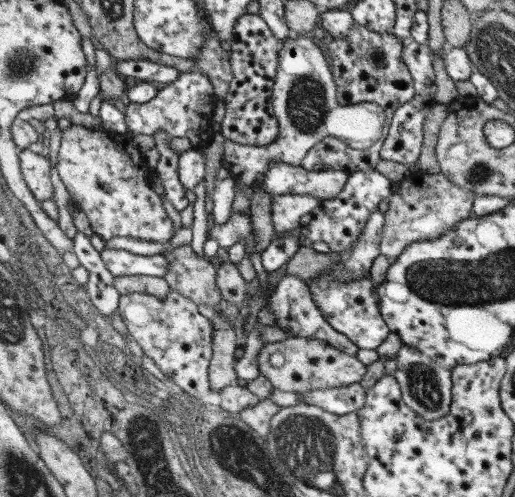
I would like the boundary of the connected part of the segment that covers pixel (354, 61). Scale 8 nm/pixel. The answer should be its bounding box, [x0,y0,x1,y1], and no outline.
[327,23,417,124]

